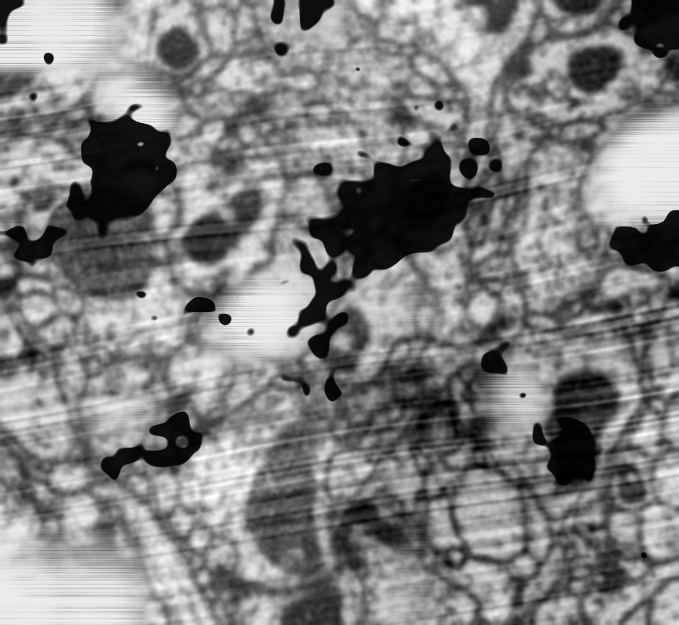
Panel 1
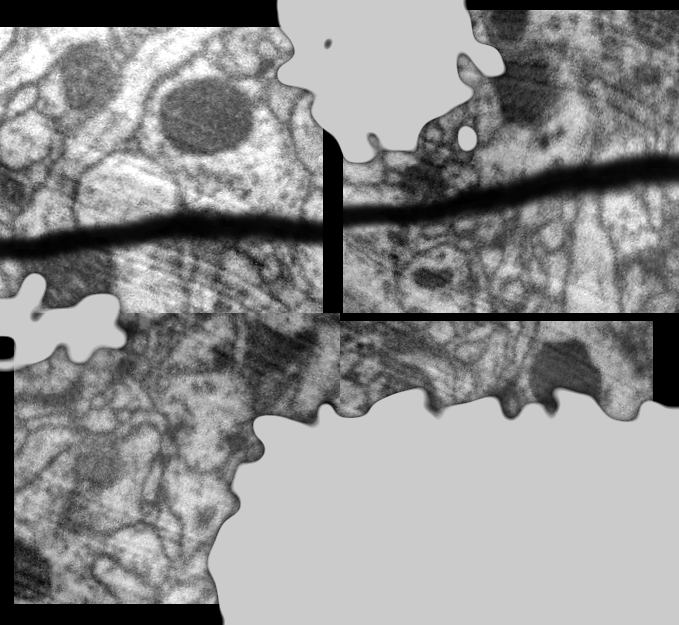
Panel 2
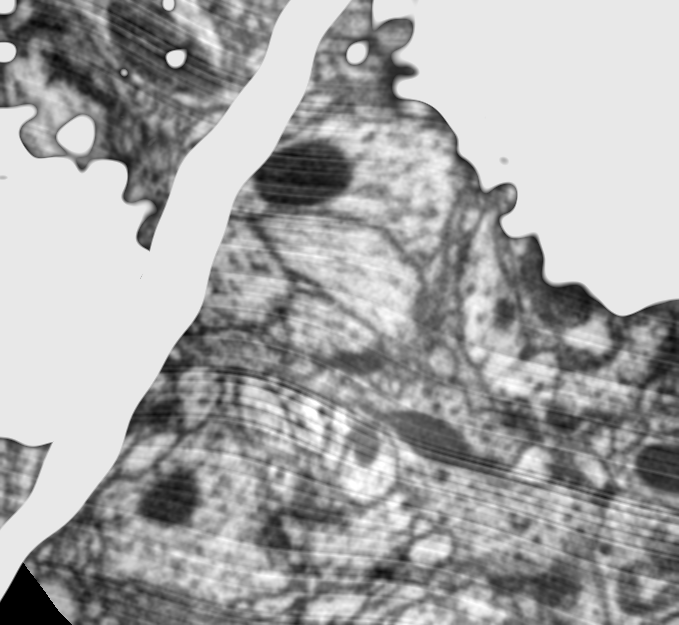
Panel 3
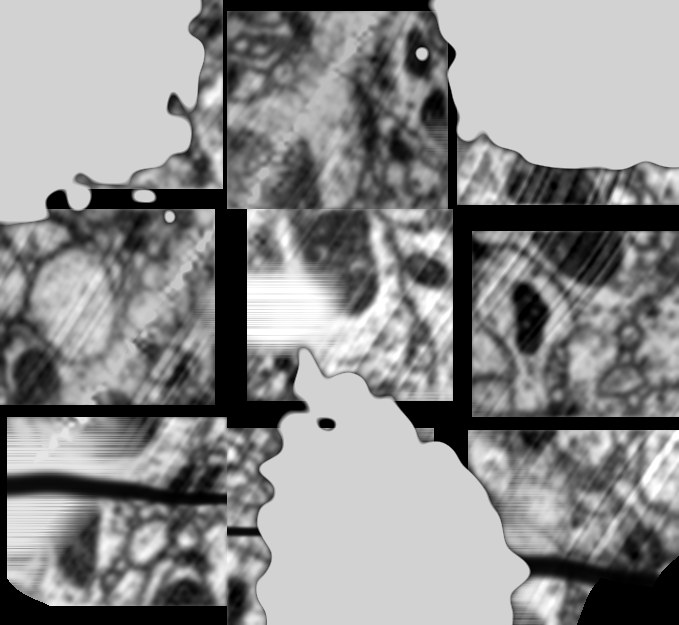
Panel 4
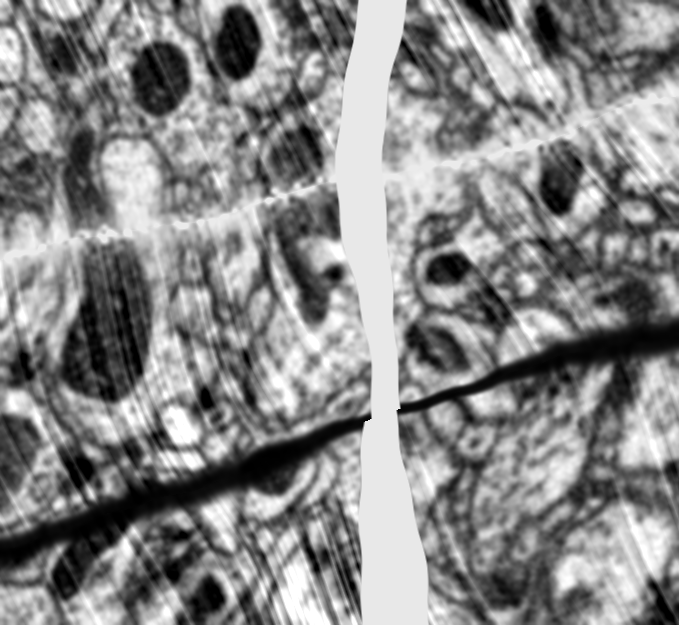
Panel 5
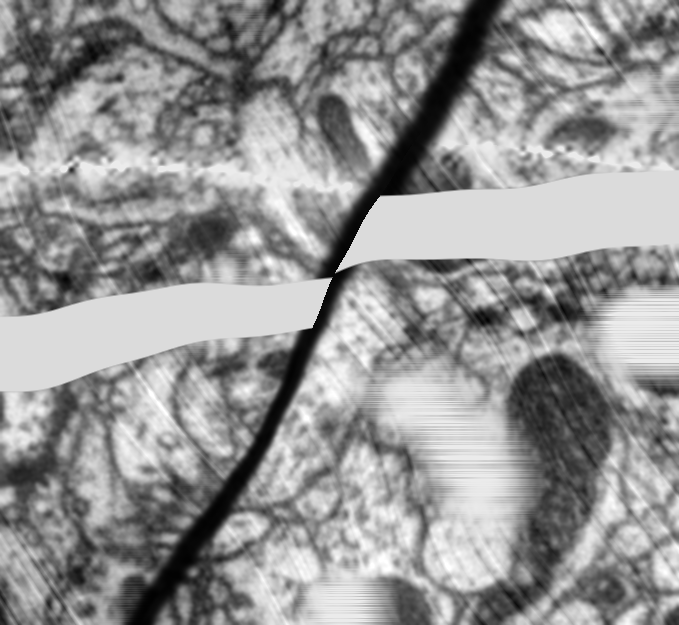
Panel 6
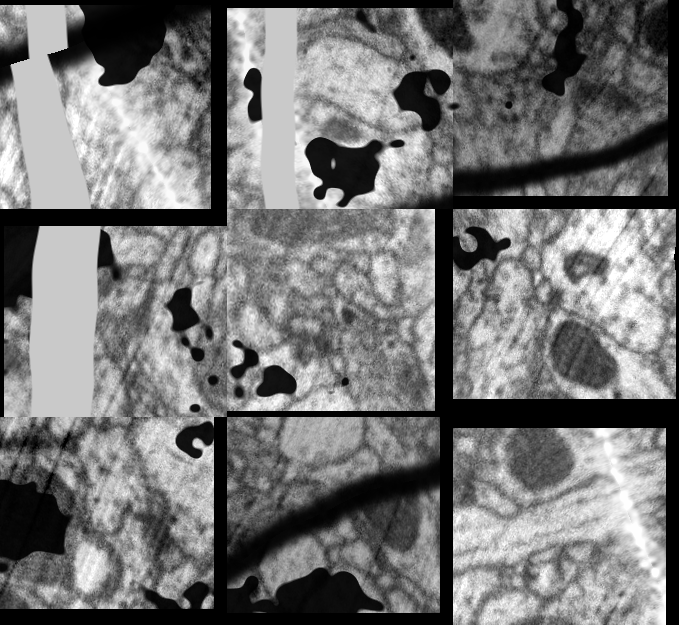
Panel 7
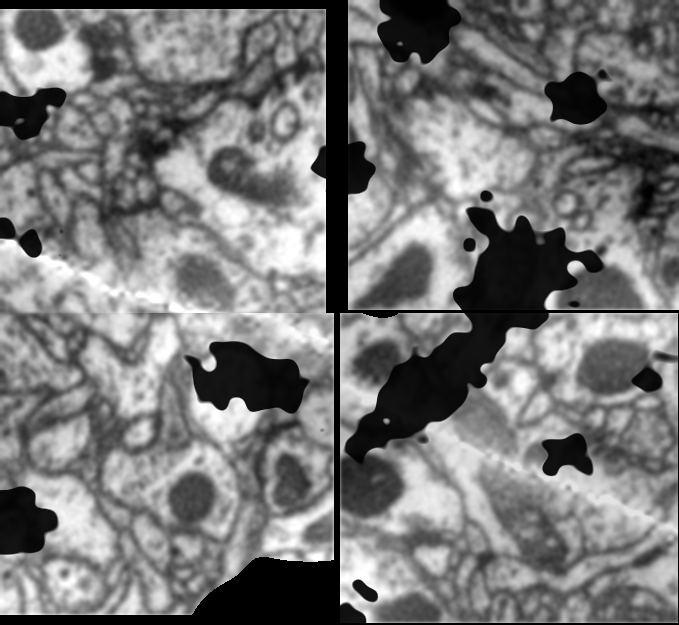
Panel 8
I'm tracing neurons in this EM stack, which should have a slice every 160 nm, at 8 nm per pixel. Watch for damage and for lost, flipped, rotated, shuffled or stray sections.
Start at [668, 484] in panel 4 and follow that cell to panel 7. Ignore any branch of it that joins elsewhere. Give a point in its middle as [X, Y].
[643, 78]

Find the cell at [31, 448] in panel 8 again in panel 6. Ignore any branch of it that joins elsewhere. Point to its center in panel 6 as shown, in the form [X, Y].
[317, 503]

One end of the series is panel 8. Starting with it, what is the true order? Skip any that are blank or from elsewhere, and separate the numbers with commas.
8, 2, 6, 5, 4, 1, 7, 3

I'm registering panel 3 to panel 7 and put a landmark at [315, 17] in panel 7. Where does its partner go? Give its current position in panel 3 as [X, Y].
[402, 217]

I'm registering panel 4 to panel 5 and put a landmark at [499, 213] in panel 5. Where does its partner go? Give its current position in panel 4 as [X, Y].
[410, 155]

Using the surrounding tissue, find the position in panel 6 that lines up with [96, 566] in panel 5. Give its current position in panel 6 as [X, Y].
[622, 105]

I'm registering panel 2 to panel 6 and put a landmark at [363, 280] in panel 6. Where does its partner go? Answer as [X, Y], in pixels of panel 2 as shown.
[332, 317]

